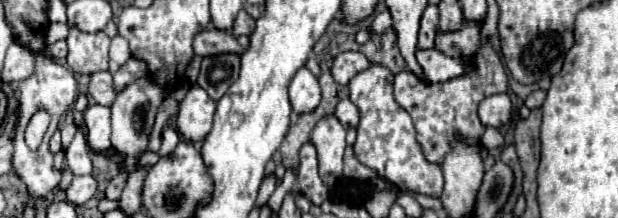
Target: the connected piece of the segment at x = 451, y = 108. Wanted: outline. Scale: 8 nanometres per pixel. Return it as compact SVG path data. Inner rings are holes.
M464 19L458 31L436 35L436 49L448 53L450 57L476 57L476 69L464 73L464 77L454 77L444 83L424 83L414 79L412 73L398 73L394 79L394 99L406 109L416 127L416 141L424 149L424 157L430 163L442 165L444 155L452 151L452 141L462 139L468 145L478 145L484 133L484 125L478 119L478 103L490 93L504 93L508 89L508 77L492 41L482 39L482 23Z

